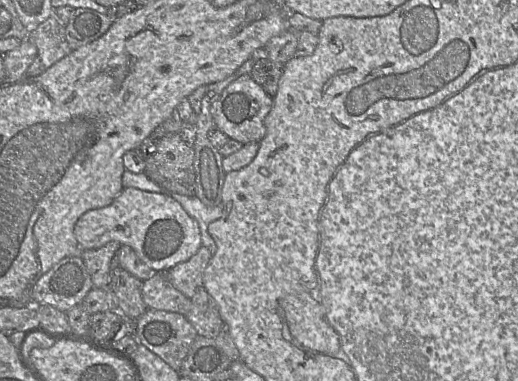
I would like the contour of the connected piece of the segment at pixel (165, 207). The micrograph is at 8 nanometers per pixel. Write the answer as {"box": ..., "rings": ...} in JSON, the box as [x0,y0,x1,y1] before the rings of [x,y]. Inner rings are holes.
{"box":[74,188,202,272],"rings":[[[125,188],[109,205],[84,213],[74,226],[82,250],[98,249],[116,241],[130,246],[155,272],[166,272],[194,256],[202,246],[198,222],[169,194]]]}

